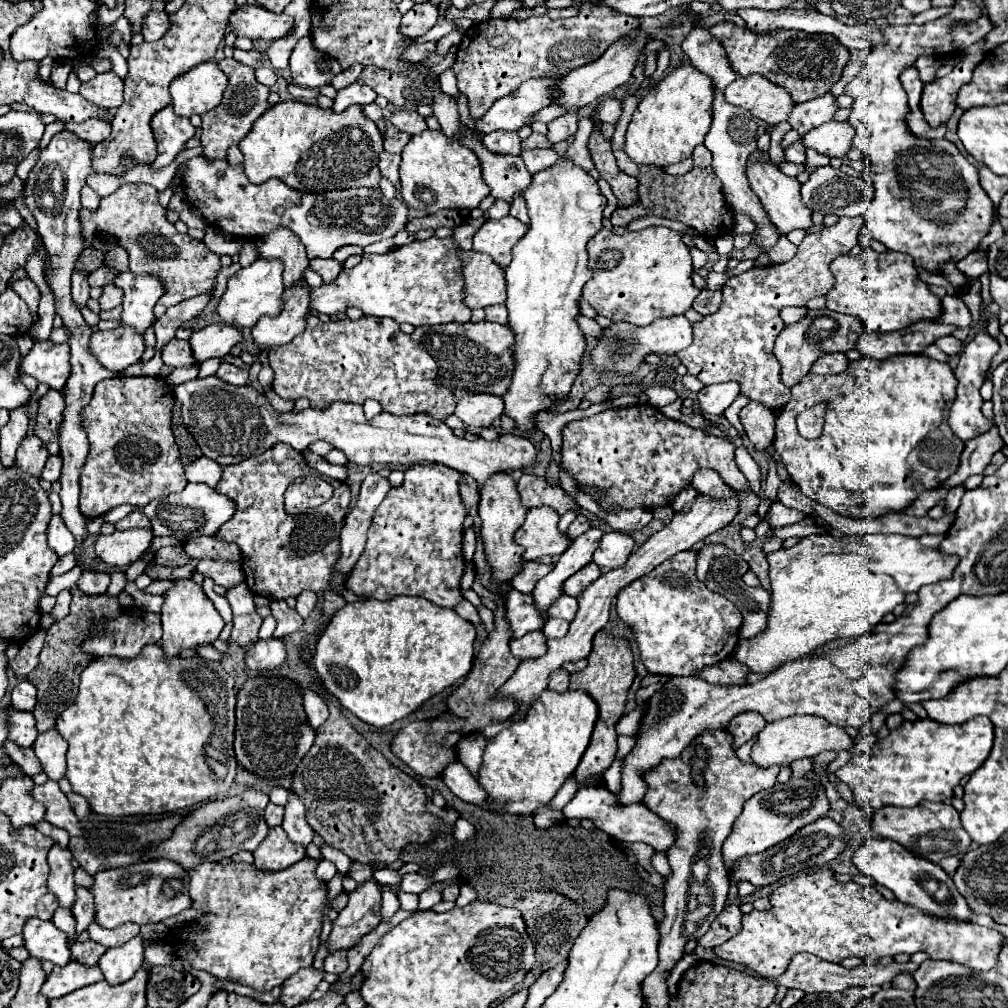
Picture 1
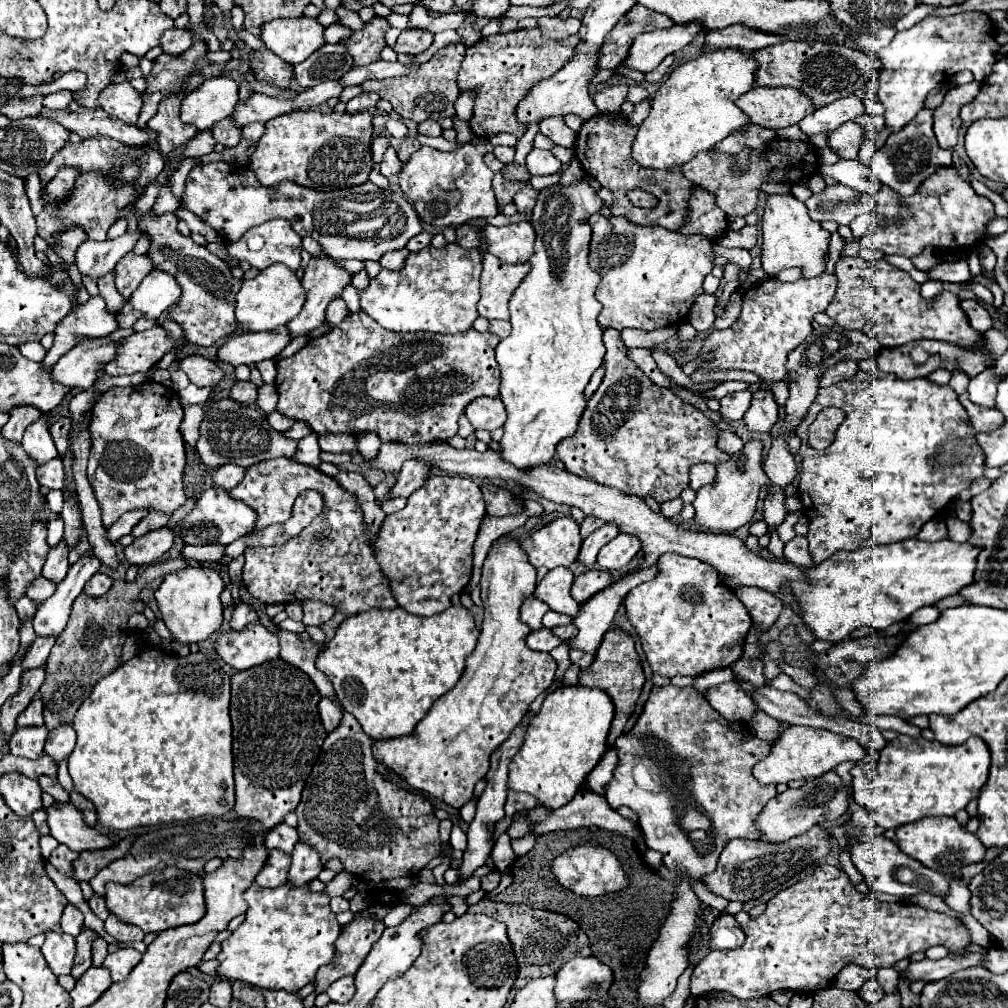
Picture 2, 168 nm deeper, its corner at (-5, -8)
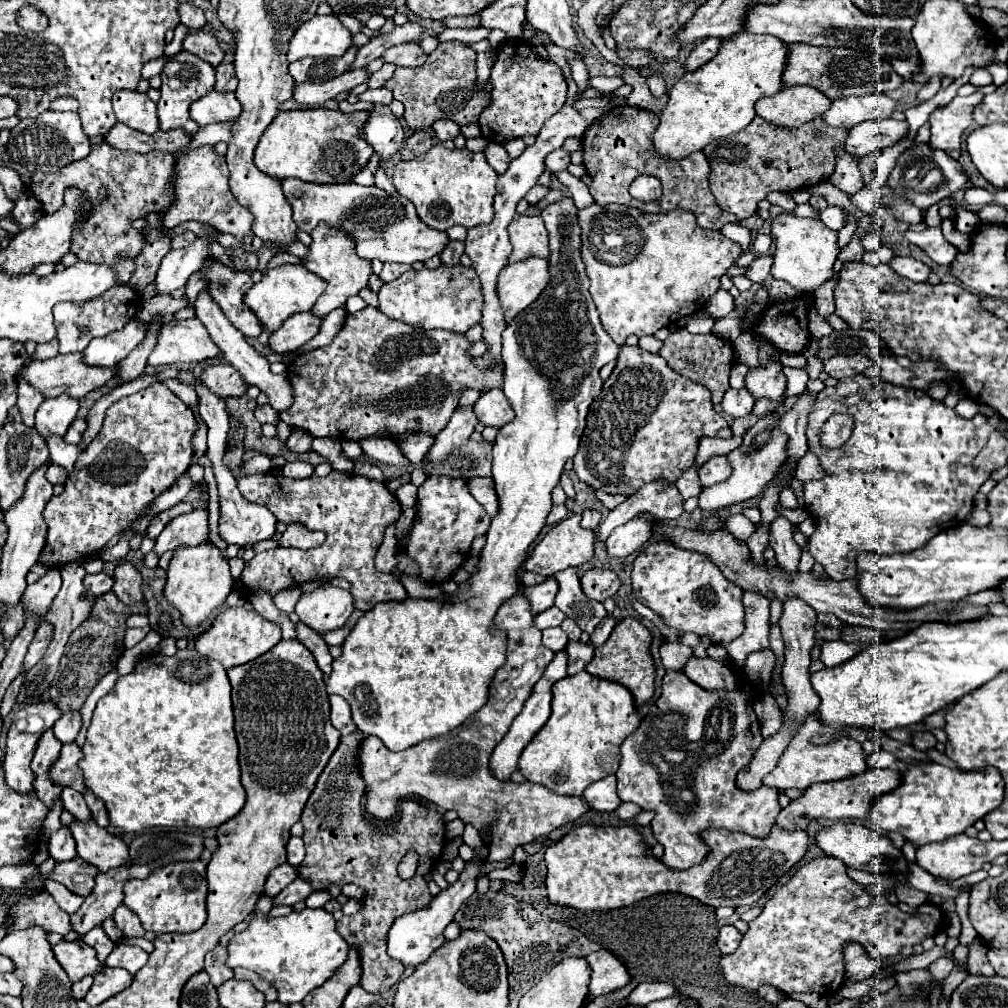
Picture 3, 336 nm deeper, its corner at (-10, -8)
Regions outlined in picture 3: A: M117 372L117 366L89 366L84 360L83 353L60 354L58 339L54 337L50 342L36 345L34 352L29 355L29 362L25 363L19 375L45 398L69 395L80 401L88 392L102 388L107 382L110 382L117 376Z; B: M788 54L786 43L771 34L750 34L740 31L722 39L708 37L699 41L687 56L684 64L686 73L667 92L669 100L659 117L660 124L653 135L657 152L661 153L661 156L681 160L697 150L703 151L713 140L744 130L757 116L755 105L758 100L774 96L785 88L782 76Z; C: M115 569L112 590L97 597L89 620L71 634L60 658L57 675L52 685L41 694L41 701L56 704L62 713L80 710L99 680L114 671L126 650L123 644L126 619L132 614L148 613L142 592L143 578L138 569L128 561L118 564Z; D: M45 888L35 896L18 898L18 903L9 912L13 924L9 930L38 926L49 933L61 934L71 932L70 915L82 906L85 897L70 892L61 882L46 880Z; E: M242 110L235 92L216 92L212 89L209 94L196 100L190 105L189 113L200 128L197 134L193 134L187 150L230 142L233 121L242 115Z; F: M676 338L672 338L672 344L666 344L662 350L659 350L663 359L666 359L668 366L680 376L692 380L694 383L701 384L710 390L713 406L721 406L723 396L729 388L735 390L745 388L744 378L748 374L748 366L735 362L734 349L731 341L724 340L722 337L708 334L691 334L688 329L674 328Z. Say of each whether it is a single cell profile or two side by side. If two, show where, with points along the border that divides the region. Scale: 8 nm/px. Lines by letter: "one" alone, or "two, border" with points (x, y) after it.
A: two, border (58, 352), (53, 357), (47, 359), (29, 361)
B: two, border (721, 39), (719, 48), (710, 59), (694, 71), (686, 73)
C: two, border (112, 590), (123, 603), (132, 605), (141, 602), (146, 605)
D: two, border (45, 889), (56, 902), (69, 915)
E: two, border (232, 122), (213, 122), (200, 127)
F: two, border (735, 362), (729, 369), (727, 377), (730, 387)

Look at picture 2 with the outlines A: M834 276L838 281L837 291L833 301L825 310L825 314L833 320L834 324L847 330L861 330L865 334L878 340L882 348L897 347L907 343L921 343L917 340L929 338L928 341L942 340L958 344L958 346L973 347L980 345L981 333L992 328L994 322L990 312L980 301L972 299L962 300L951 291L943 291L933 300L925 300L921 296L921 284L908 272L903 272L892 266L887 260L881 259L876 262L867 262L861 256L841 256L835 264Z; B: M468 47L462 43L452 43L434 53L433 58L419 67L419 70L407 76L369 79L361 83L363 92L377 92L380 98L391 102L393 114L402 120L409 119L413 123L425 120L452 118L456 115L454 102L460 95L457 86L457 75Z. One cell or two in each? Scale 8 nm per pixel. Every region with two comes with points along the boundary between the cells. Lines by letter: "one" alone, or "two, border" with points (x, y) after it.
A: two, border (960, 301), (959, 307), (967, 317), (969, 325), (980, 333)
B: one

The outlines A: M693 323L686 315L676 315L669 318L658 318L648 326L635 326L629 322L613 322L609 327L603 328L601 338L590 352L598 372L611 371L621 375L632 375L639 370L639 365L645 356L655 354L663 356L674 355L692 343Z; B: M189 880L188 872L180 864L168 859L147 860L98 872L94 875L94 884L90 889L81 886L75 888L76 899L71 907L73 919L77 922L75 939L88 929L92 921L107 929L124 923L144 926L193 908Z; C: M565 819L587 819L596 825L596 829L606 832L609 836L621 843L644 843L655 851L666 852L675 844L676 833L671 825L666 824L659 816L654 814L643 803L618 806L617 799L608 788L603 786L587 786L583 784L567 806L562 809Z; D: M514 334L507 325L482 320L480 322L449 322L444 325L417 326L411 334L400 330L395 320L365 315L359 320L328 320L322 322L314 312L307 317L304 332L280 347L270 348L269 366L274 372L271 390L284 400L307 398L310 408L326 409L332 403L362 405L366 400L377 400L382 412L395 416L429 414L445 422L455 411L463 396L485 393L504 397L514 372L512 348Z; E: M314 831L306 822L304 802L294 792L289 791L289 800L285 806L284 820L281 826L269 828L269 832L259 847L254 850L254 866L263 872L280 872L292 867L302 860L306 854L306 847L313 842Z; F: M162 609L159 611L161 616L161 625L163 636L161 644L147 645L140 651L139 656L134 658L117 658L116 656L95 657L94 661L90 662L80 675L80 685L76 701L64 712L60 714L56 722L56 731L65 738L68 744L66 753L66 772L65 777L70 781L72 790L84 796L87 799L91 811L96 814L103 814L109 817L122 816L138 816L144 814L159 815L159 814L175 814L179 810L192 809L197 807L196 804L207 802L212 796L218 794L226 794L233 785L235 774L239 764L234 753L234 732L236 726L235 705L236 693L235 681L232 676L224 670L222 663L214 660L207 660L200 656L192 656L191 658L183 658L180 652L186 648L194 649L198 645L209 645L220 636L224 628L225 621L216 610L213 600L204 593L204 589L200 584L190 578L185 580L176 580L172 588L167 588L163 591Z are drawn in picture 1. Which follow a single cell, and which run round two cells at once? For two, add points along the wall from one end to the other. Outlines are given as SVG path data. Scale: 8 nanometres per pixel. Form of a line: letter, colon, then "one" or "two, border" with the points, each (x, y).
A: one
B: two, border (89, 889), (94, 903), (95, 920)
C: one
D: one
E: two, border (281, 826), (291, 841), (305, 847)
F: two, border (160, 644), (166, 658), (178, 655)

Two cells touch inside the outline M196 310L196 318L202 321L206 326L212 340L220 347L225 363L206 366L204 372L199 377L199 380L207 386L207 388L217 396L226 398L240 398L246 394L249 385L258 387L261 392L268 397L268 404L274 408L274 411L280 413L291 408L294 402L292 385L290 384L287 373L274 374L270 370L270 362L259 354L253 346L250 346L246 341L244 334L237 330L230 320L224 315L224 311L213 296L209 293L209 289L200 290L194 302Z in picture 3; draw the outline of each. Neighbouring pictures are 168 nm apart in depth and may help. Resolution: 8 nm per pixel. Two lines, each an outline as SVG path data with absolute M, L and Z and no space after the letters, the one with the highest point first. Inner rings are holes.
M204 288L204 290L200 290L194 302L194 309L196 310L196 318L202 321L202 324L208 329L212 340L220 347L225 363L235 366L249 385L256 386L261 392L264 392L268 397L268 404L270 404L270 407L274 408L274 411L280 413L290 409L294 402L294 397L292 385L287 378L287 373L274 374L270 370L270 362L267 358L259 354L253 346L250 346L244 334L231 324L230 320L224 315L222 308L214 301L213 296L209 293L209 289Z
M228 363L206 366L199 380L217 396L240 398L246 394L249 383L240 375L235 366Z

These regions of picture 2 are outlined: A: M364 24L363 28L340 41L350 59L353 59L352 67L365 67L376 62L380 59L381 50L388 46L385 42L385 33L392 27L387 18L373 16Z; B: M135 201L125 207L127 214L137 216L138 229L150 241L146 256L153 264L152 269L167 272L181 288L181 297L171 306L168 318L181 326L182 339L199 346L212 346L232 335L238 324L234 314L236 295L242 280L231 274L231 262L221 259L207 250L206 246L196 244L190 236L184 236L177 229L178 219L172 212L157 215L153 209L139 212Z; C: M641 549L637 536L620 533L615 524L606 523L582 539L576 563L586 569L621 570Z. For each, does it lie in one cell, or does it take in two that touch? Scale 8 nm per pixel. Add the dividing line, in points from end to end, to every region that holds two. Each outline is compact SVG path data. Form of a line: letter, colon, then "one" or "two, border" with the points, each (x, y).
A: one
B: one
C: two, border (619, 532), (598, 552), (595, 560), (596, 565)

